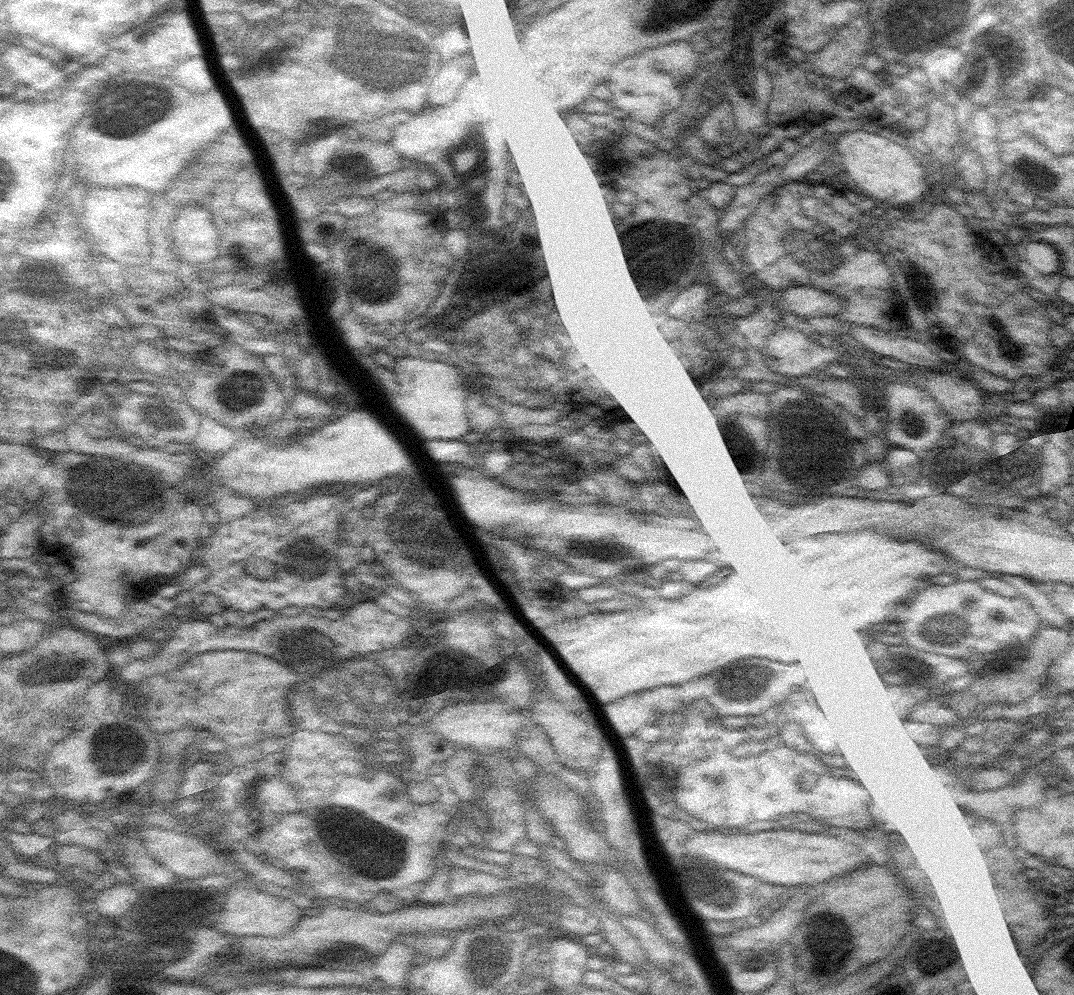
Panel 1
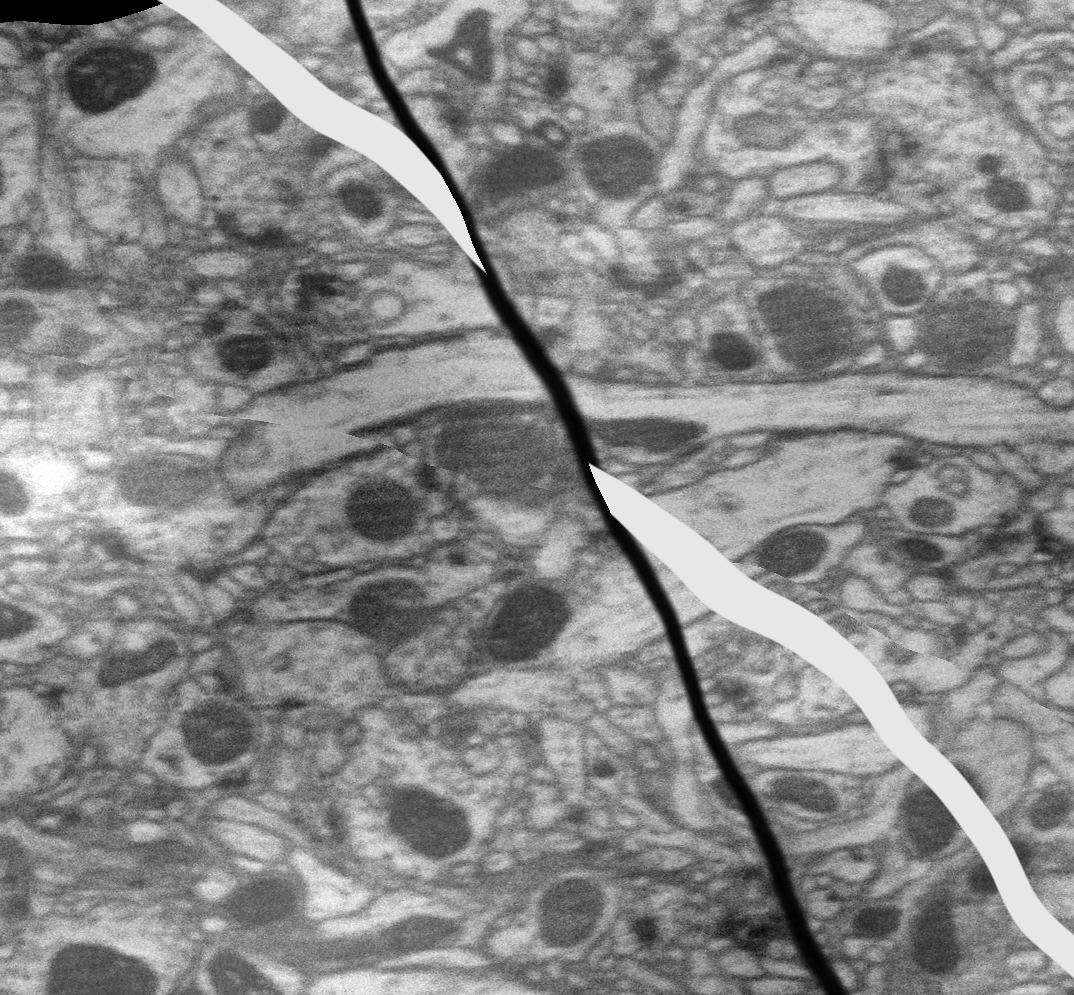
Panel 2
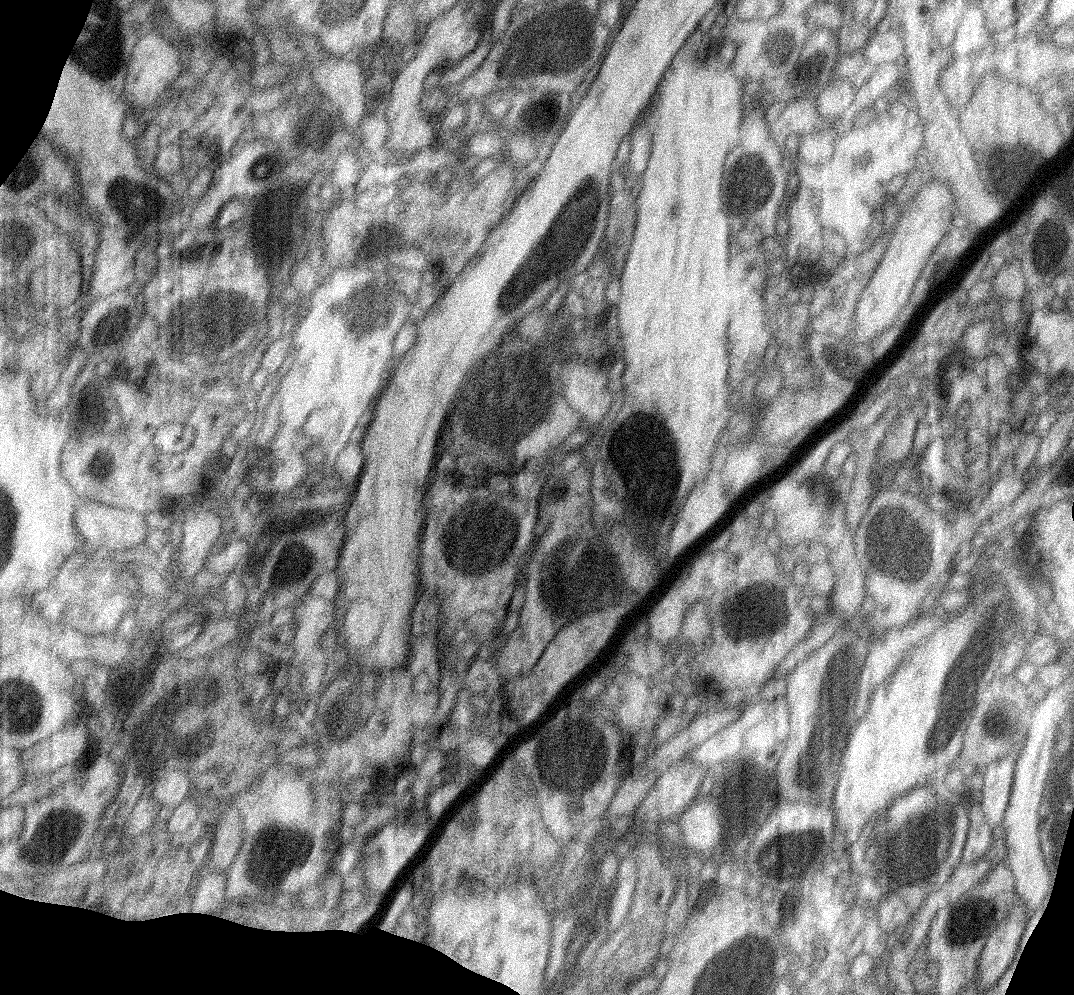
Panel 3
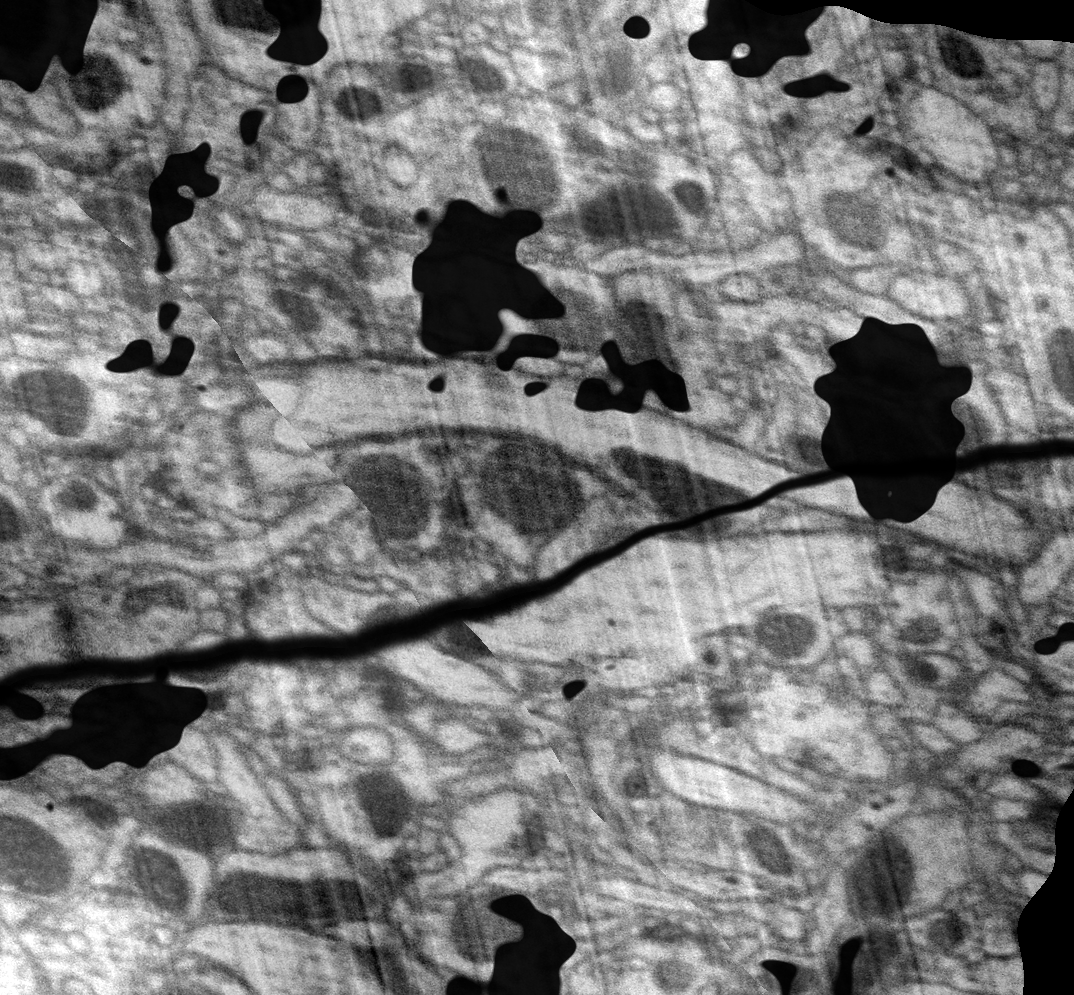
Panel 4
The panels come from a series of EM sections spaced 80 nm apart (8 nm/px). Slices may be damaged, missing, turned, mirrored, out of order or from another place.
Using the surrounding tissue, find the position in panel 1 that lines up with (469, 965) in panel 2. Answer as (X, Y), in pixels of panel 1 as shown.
(381, 994)

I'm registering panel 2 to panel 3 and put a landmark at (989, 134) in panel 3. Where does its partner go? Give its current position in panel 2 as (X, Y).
(982, 746)

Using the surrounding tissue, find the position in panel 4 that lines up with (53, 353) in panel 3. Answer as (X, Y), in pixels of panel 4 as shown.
(449, 28)

